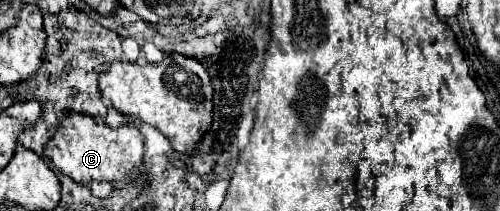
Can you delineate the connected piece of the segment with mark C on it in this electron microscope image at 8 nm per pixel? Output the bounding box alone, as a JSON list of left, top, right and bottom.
[45,114,143,184]

